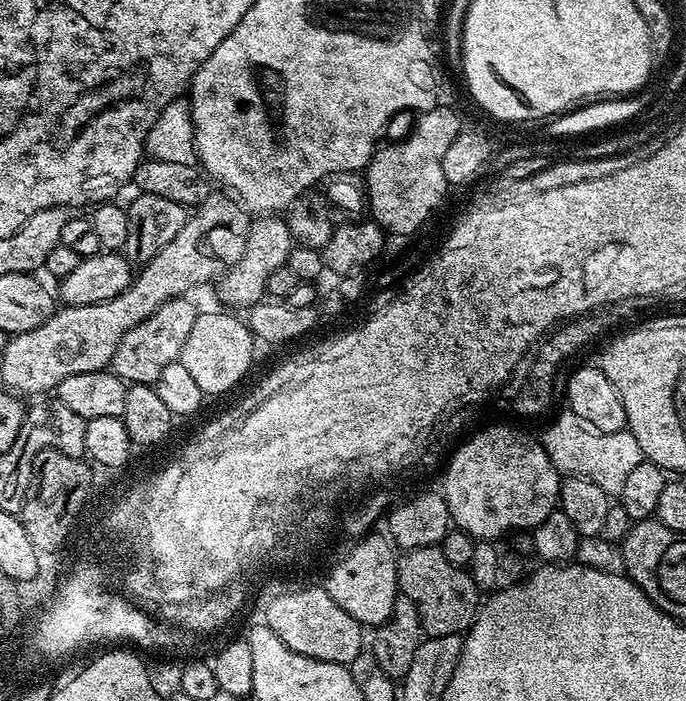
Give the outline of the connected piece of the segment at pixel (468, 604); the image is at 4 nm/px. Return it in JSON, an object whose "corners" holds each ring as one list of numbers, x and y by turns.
{"corners":[[438,546,409,548,396,562,396,587,418,610,420,627,425,637,459,636,467,633,476,621,482,603,482,592,468,570,450,562]]}

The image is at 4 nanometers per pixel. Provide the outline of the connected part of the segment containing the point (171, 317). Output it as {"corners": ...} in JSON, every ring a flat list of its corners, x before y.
{"corners":[[188,298,167,300,161,308,157,308,150,318,146,318,138,326,134,326,118,342,118,350,114,350,114,358,110,365,115,372,129,385,155,385,158,374,170,366,170,362,180,359,182,346,186,346,186,337,194,327,198,313]]}

